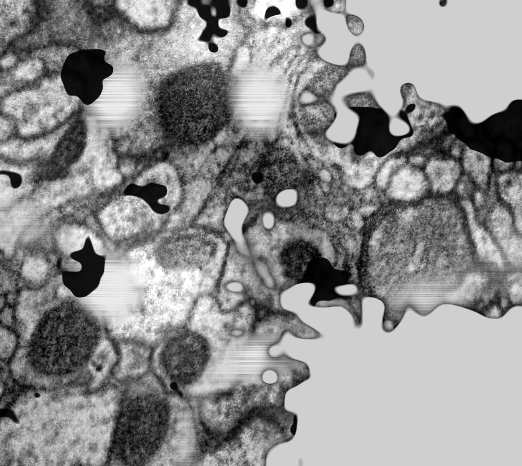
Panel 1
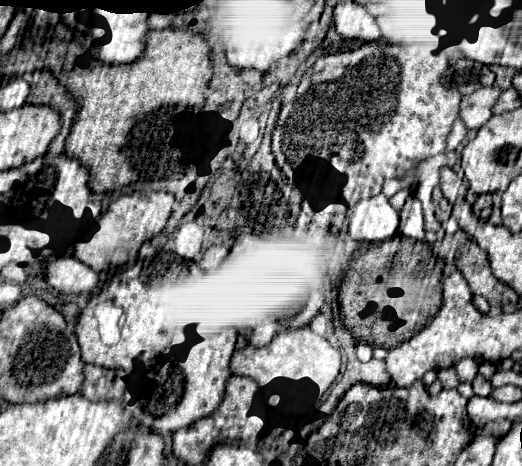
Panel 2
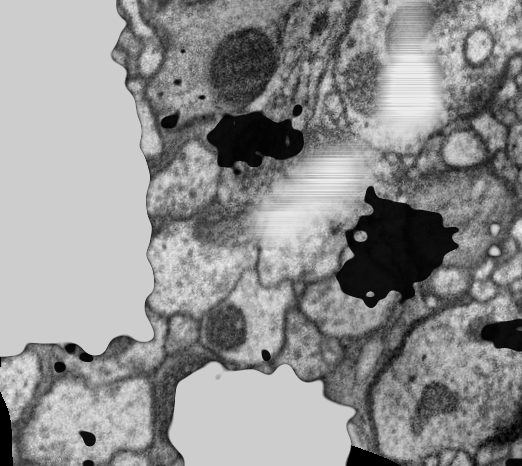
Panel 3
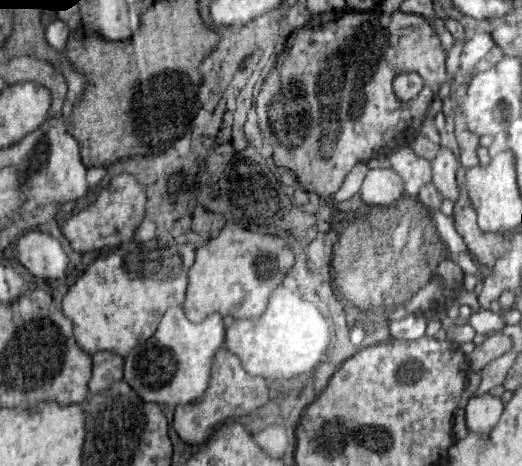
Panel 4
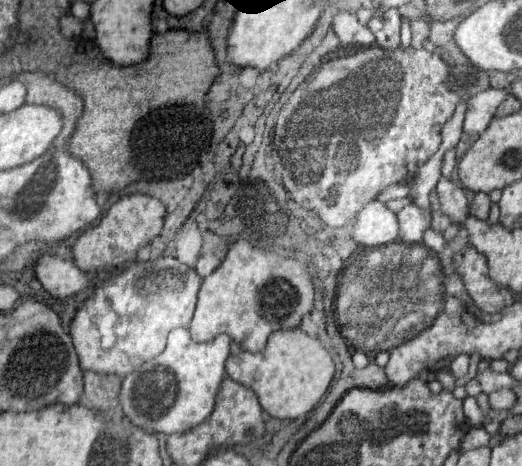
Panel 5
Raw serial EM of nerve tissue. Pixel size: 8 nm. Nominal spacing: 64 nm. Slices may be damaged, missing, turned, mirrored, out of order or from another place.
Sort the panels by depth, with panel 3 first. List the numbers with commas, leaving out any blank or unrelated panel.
3, 4, 1, 5, 2

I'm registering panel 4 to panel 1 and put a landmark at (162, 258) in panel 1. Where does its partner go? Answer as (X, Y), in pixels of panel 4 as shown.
(131, 270)

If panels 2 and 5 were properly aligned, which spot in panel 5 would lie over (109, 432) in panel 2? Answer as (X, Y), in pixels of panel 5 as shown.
(106, 438)

